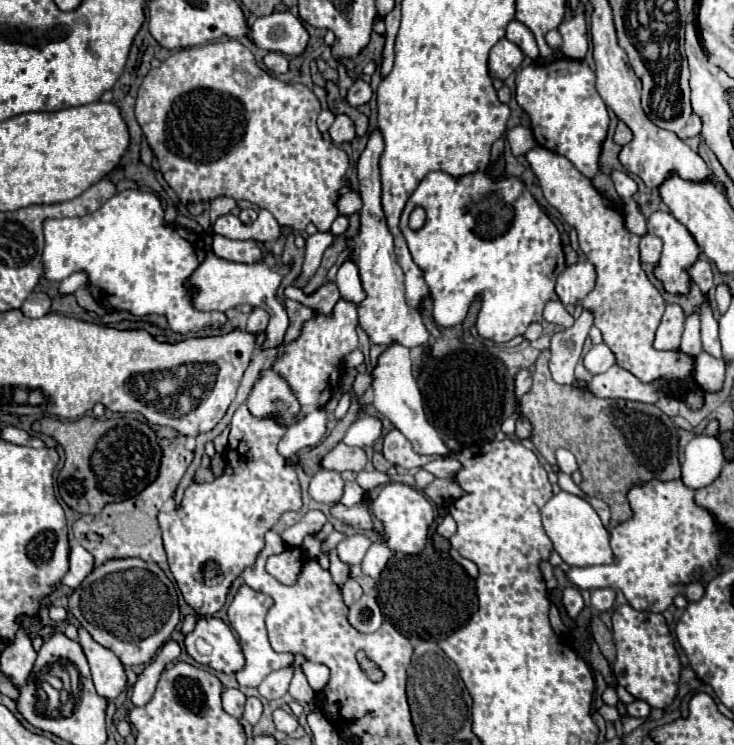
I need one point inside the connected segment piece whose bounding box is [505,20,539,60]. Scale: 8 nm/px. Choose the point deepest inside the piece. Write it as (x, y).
(516, 32)

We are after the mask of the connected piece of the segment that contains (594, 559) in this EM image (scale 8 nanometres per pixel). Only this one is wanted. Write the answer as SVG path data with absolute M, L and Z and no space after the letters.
M559 492L543 506L541 518L543 518L543 528L549 540L553 542L555 552L563 558L565 564L585 568L585 566L613 562L613 550L609 546L609 532L603 526L599 514L591 508L587 500L569 492Z

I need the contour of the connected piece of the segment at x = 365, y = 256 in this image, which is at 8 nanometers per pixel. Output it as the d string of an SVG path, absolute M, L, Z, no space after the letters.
M379 130L369 134L367 146L359 156L357 162L357 180L359 180L359 194L363 200L361 208L361 230L357 234L357 266L359 276L363 282L363 290L367 298L359 308L359 324L369 334L371 342L377 346L387 346L391 342L399 342L407 348L425 346L429 342L429 332L421 320L419 310L411 308L405 302L405 286L403 286L403 270L395 260L393 250L393 236L387 228L385 214L381 210L381 180L379 180L379 156L383 152L383 136Z

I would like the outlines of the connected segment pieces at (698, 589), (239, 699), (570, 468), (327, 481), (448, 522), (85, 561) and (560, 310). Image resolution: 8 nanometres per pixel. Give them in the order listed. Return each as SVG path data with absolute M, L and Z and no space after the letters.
M699 582L689 584L689 586L685 588L685 598L687 598L689 602L697 602L703 594L705 594L705 586L703 586L703 584L699 584Z
M225 688L223 690L223 710L235 718L243 716L243 704L245 704L245 696L235 690L235 688Z
M565 448L557 450L557 464L559 464L559 470L565 472L565 474L573 474L575 470L579 470L575 456L569 450L565 450Z
M319 470L309 484L309 494L317 502L339 502L343 494L343 486L345 480L341 478L339 472Z
M445 514L443 520L441 520L441 522L437 524L437 528L435 528L435 534L443 536L443 538L451 538L451 536L455 534L455 520L453 520L449 514Z
M75 542L69 554L69 572L63 576L61 582L67 584L69 588L77 588L93 568L95 568L95 558L91 558L91 552L87 552L81 544Z
M551 300L549 302L549 322L569 328L573 324L573 316L567 314L567 310L563 308L563 304L559 300Z

